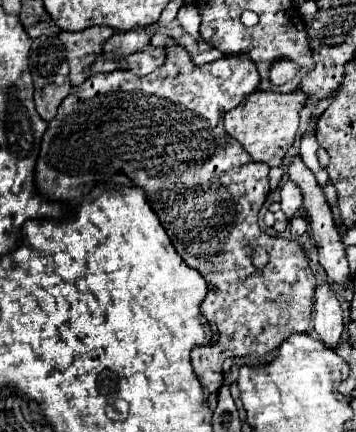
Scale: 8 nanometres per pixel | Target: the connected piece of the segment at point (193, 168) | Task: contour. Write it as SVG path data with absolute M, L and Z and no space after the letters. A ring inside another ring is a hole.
M179 46L167 48L167 62L147 76L137 76L129 70L93 74L85 84L73 88L61 102L57 116L49 122L35 172L37 190L57 202L79 202L91 192L93 172L107 172L109 176L123 172L133 186L145 190L149 206L171 236L179 256L187 266L199 270L209 284L201 314L209 322L215 322L219 344L201 346L191 352L193 370L207 392L221 388L223 362L227 358L269 354L293 332L307 332L313 312L317 278L309 268L305 248L297 240L271 238L259 230L259 210L269 194L269 166L255 162L223 128L225 112L237 108L237 104L257 88L257 68L249 56L225 56L211 64L193 66L187 52ZM257 246L263 246L271 256L269 264L261 270L251 264L251 254Z

